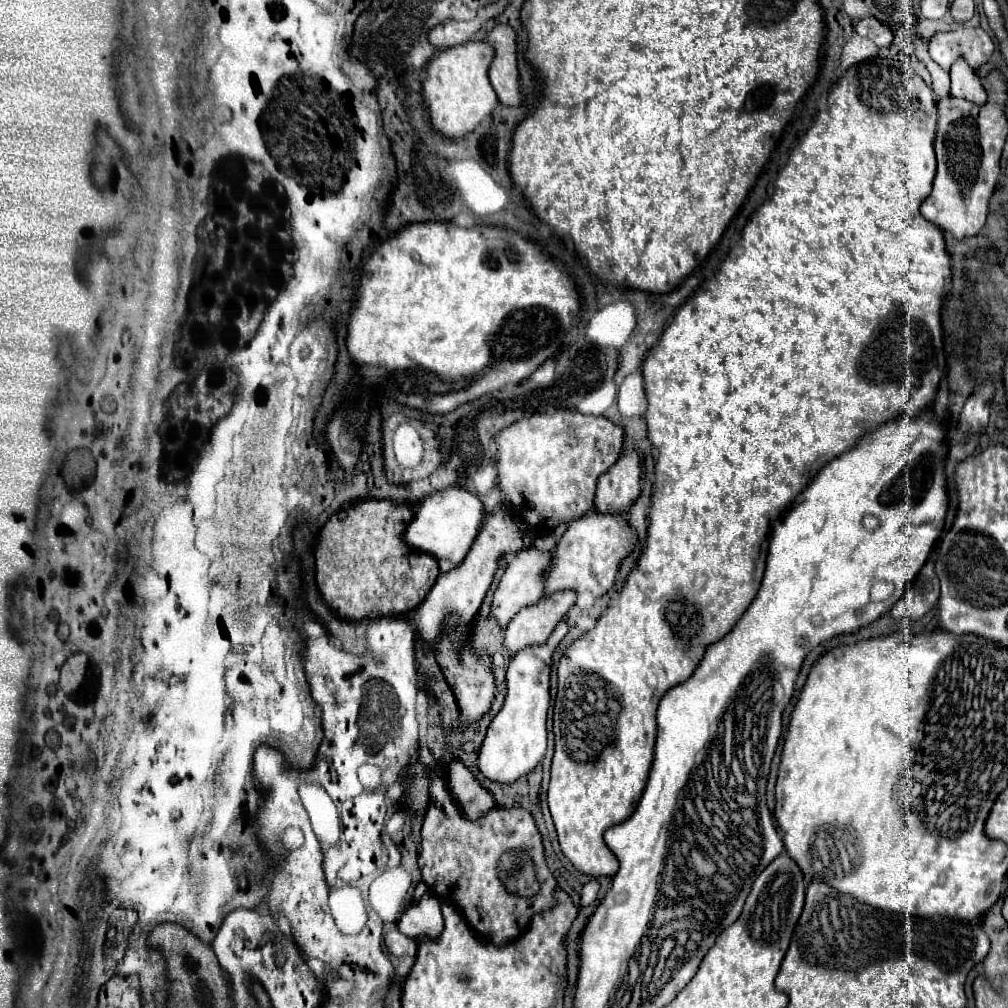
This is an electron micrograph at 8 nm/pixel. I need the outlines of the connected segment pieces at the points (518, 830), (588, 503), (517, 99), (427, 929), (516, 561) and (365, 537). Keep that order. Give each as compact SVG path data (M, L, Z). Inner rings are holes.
M445 751L439 769L435 769L435 777L431 777L431 797L421 829L421 853L417 863L423 875L423 883L439 899L455 905L477 937L485 937L495 945L505 945L527 931L527 925L535 915L533 903L543 903L543 893L553 893L557 879L547 867L541 835L527 809L519 805L493 807L489 813L481 815L475 821L467 819L467 815L457 807L443 775L453 759L455 755L451 751ZM523 849L529 849L535 861L535 871L541 883L537 899L507 895L503 881L499 881L495 873L501 853L523 853Z
M558 408L553 415L533 413L524 417L515 425L503 429L495 437L495 443L495 459L499 467L497 483L503 491L503 501L525 519L529 531L547 533L557 527L555 523L573 521L593 507L597 479L619 459L623 451L623 427L607 417L583 415L575 409Z
M497 25L489 31L487 41L495 47L495 59L489 69L491 85L495 87L499 101L509 107L525 105L525 95L521 93L519 65L517 65L517 33L509 25Z
M421 897L415 905L407 907L399 925L413 925L413 939L435 939L443 931L441 901Z
M529 547L529 549L523 549L519 553L515 553L515 557L511 559L497 591L495 591L495 599L493 599L493 617L505 627L513 617L515 613L521 609L521 607L527 607L527 605L533 605L537 603L543 593L545 593L545 575L549 571L549 567L553 565L553 549L551 551L541 551L537 547Z
M367 499L349 509L335 513L325 527L321 529L321 537L315 549L317 557L317 587L323 599L337 611L341 617L359 621L371 617L393 617L403 615L411 609L417 609L425 595L431 591L439 577L439 565L435 557L423 553L419 549L411 549L403 541L405 523L413 517L413 509L409 505L395 503L391 499Z

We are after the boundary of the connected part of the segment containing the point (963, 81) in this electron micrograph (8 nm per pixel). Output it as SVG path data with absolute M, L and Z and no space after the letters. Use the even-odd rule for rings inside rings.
M957 61L951 71L951 97L967 99L975 105L983 105L987 101L987 93L979 79L973 79L969 67L963 61Z

